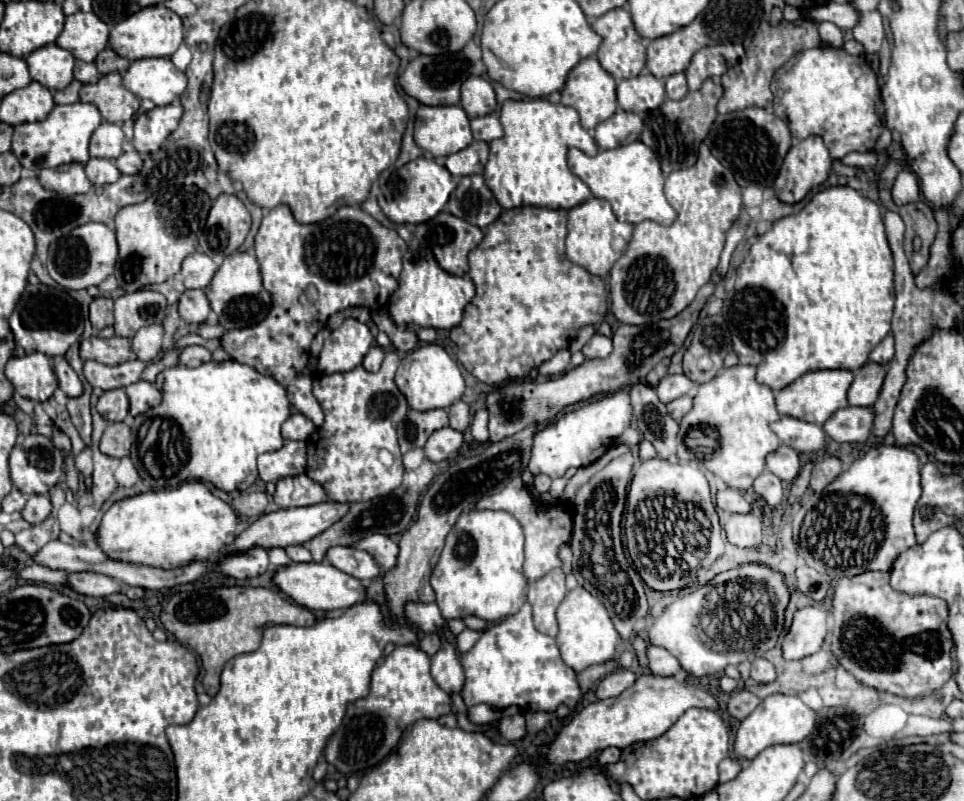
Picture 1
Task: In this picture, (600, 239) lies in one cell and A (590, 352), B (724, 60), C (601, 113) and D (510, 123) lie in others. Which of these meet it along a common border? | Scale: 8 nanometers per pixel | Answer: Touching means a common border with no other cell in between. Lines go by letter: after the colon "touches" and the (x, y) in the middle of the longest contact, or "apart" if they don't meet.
A: apart
B: apart
C: apart
D: touches (578, 203)

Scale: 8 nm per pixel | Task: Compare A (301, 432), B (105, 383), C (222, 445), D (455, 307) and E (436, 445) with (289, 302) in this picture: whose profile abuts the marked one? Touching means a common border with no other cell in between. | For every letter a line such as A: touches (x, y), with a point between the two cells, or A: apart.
A: touches (307, 417)
B: apart
C: touches (270, 374)
D: touches (398, 279)
E: apart

